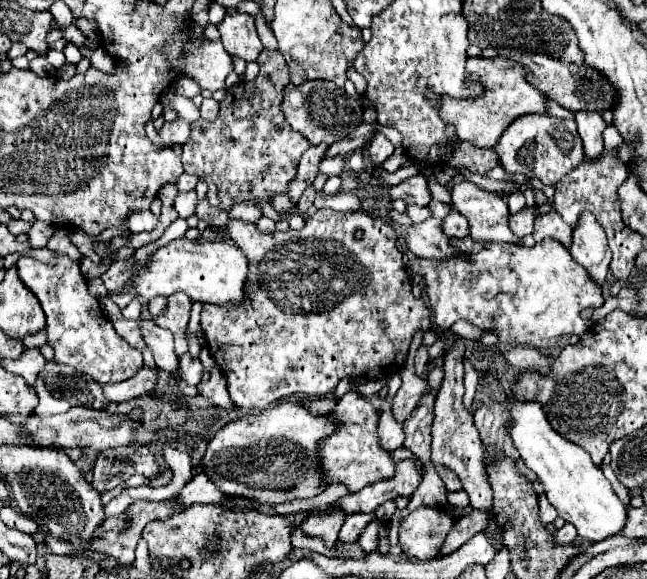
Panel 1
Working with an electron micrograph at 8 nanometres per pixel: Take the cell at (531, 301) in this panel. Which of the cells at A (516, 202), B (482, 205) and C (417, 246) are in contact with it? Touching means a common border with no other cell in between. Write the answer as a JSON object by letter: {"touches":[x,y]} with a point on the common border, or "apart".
{"A":"apart","B":{"touches":[504,242]},"C":{"touches":[438,259]}}

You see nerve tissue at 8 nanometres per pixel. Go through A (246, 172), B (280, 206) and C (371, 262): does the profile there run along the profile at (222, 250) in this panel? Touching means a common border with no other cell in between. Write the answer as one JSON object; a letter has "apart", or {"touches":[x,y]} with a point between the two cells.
{"A":"apart","B":"apart","C":{"touches":[246,259]}}

